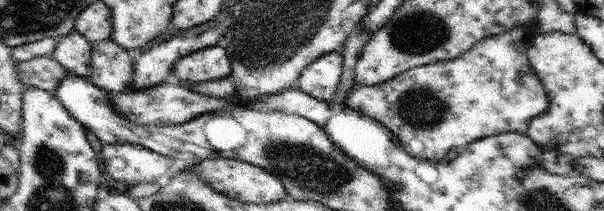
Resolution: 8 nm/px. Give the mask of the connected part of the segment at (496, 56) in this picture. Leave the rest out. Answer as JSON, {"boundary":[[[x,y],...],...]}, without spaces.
{"boundary":[[[515,27],[476,42],[470,51],[456,59],[415,67],[372,87],[360,87],[354,83],[344,104],[390,130],[408,155],[421,160],[444,161],[453,148],[462,150],[478,140],[498,134],[526,133],[530,122],[551,106],[550,98],[527,58],[535,31]]]}

